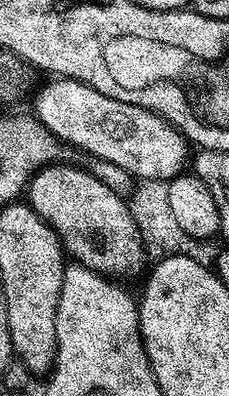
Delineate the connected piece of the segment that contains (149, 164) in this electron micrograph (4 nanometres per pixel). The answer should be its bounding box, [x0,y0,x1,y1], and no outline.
[34,78,190,181]

